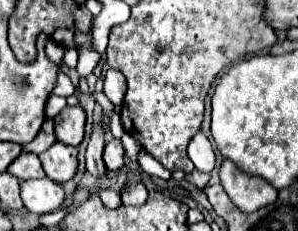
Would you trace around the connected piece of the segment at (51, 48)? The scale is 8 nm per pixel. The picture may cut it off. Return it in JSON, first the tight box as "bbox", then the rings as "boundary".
{"bbox":[45,39,64,64],"boundary":[[[50,39],[45,47],[46,54],[48,58],[55,62],[56,64],[61,64],[63,56],[64,56],[64,48],[61,44],[55,42],[54,40]]]}

